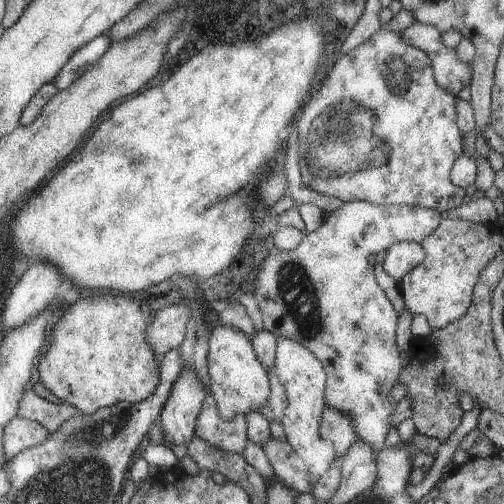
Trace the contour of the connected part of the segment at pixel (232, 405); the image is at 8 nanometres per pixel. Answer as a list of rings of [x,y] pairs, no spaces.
[[[219,324],[210,331],[208,344],[209,392],[215,397],[220,416],[224,420],[232,420],[240,414],[261,411],[271,396],[271,384],[268,384],[268,374],[256,356],[251,338],[242,330]]]

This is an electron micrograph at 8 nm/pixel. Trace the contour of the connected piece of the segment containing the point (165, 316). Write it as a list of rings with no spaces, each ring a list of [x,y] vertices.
[[[173,304],[156,311],[156,318],[148,324],[144,334],[148,344],[154,349],[156,358],[160,359],[160,364],[167,352],[182,344],[190,316],[192,312],[186,305]]]

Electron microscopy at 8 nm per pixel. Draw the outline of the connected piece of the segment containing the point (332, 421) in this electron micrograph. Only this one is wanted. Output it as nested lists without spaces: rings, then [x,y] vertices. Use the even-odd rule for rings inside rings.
[[[327,408],[324,411],[324,424],[320,424],[320,433],[323,434],[324,440],[336,444],[336,458],[346,455],[352,443],[358,438],[356,428],[350,422],[350,416],[334,408]]]

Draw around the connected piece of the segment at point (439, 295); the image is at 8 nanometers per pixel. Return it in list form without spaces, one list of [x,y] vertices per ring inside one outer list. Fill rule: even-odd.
[[[441,219],[440,224],[430,232],[420,244],[427,252],[426,258],[418,267],[413,268],[398,283],[405,300],[405,306],[415,315],[424,315],[432,329],[448,326],[454,319],[466,314],[474,302],[475,287],[479,282],[480,272],[487,268],[487,264],[500,252],[500,231],[498,223],[484,224],[464,219]]]

